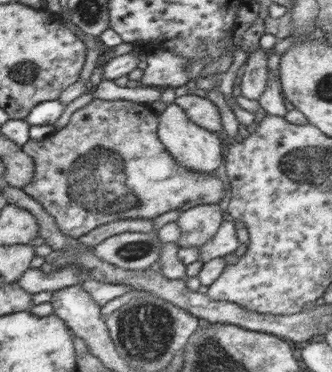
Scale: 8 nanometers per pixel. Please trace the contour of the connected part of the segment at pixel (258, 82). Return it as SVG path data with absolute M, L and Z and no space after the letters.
M257 48L247 56L241 71L242 86L241 97L257 100L264 94L268 78L267 54L263 48Z

